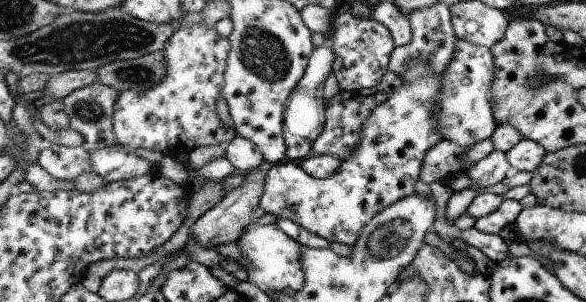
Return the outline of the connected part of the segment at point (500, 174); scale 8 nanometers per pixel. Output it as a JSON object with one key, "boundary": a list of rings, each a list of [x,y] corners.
{"boundary":[[[494,149],[489,156],[468,171],[468,177],[481,187],[491,186],[501,183],[507,176],[511,168],[507,161],[506,154]]]}

